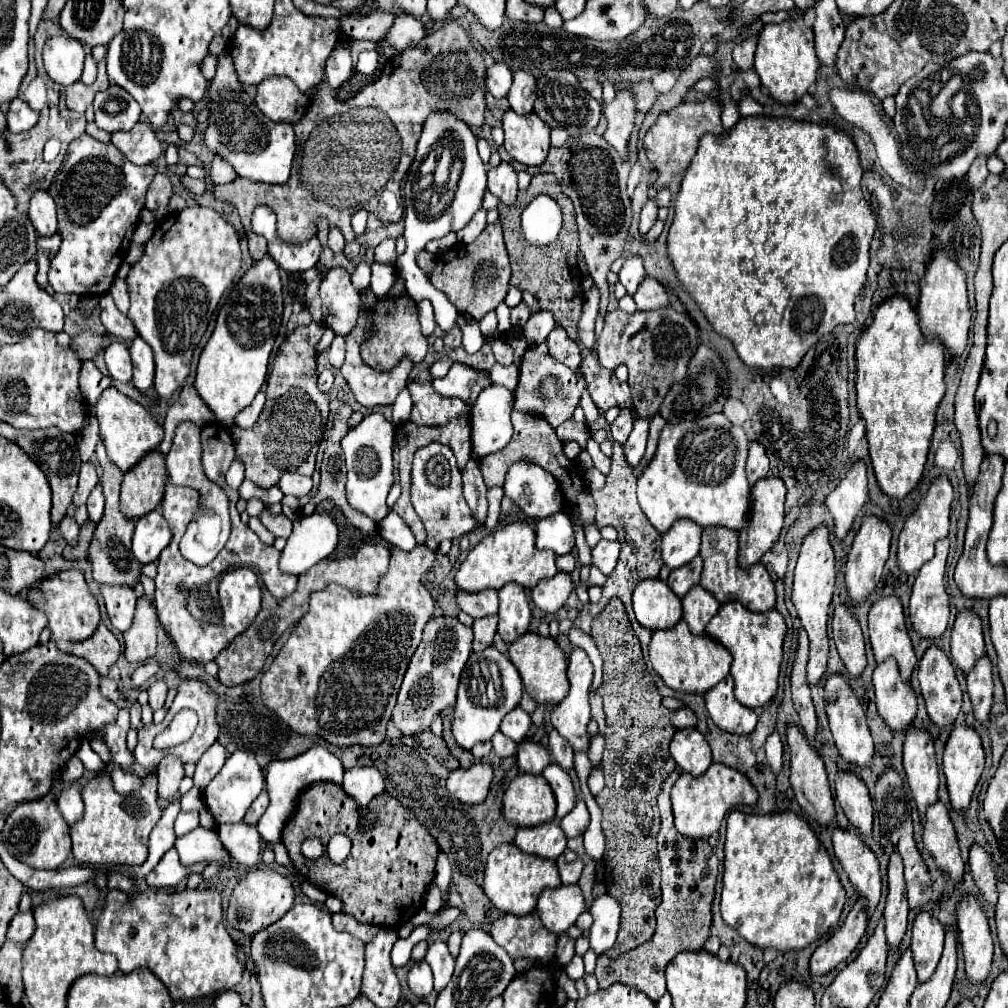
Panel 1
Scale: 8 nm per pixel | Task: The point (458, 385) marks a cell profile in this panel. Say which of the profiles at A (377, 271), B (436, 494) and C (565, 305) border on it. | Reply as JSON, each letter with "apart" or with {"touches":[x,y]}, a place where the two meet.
{"A":"apart","B":"apart","C":"apart"}

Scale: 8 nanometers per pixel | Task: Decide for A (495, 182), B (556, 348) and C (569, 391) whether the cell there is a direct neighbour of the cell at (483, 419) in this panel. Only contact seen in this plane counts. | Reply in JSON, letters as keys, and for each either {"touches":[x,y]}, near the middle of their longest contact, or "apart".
{"A":"apart","B":"apart","C":{"touches":[513,400]}}

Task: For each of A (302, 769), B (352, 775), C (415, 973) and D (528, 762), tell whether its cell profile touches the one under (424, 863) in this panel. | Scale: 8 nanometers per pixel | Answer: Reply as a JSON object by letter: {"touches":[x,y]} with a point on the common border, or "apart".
{"A":{"touches":[298,800]},"B":{"touches":[356,800]},"C":"apart","D":"apart"}

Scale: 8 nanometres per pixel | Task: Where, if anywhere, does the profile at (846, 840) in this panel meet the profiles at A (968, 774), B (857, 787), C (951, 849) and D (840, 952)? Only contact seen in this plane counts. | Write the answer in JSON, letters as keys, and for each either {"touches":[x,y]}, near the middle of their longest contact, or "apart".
{"A":"apart","B":{"touches":[859,834]},"C":"apart","D":{"touches":[865,904]}}

